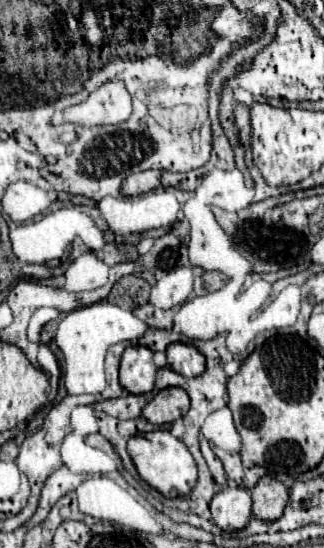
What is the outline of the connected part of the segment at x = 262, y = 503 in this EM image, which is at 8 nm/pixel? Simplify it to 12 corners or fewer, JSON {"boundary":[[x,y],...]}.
{"boundary":[[263,476],[251,490],[253,516],[279,520],[289,500],[287,488]]}

